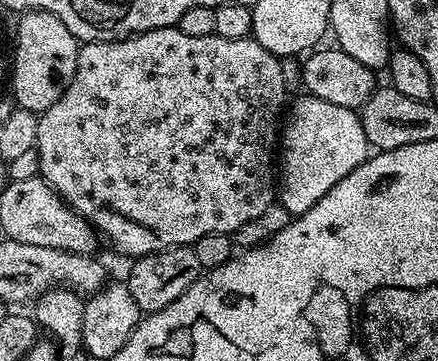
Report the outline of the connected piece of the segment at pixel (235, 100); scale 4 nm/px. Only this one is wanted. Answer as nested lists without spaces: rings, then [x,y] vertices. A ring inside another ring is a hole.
[[[172,27],[170,29],[150,29],[144,33],[133,33],[129,37],[121,37],[117,41],[88,41],[80,44],[79,54],[77,55],[77,71],[73,75],[73,79],[69,83],[69,87],[61,95],[61,99],[57,99],[57,103],[53,103],[53,107],[49,107],[43,113],[38,114],[39,126],[37,127],[37,143],[34,152],[39,153],[39,169],[44,181],[67,202],[71,208],[76,209],[86,221],[90,221],[91,228],[96,234],[105,236],[111,240],[111,245],[119,253],[124,253],[127,259],[136,257],[144,257],[150,253],[159,253],[163,249],[174,249],[176,245],[185,245],[191,247],[195,241],[201,239],[205,235],[213,235],[214,233],[226,233],[234,235],[241,227],[245,227],[245,223],[249,223],[249,219],[257,219],[257,215],[263,214],[270,205],[276,204],[277,201],[277,138],[281,133],[281,118],[284,116],[285,108],[283,104],[287,101],[287,89],[289,83],[283,74],[283,61],[276,54],[265,51],[265,47],[261,47],[261,43],[257,43],[251,37],[242,37],[241,39],[221,39],[217,36],[198,37],[197,35],[185,35],[178,29]],[[111,209],[115,213],[120,213],[123,217],[111,217]]]

